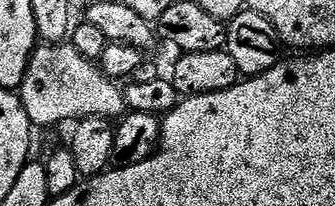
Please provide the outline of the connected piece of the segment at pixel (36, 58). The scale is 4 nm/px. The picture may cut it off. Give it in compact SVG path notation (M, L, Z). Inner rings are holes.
M70 42L61 44L40 43L31 54L31 61L25 70L23 83L17 89L17 95L25 106L25 114L29 114L32 125L36 129L51 128L55 124L55 112L79 112L92 116L119 118L128 111L123 97L123 88L115 85L116 81L103 71L96 61L85 58Z

